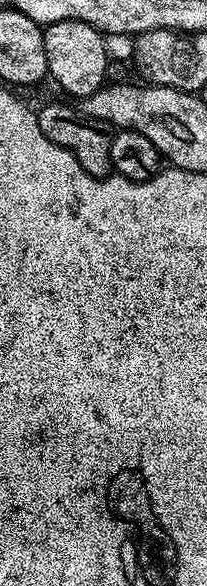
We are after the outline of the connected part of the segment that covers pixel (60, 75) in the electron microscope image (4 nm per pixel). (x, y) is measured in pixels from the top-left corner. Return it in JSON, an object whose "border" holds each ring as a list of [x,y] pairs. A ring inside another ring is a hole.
{"border":[[[61,21],[45,26],[42,30],[46,52],[46,72],[49,80],[55,81],[66,93],[75,99],[92,95],[107,84],[106,41],[98,30],[83,21]]]}

